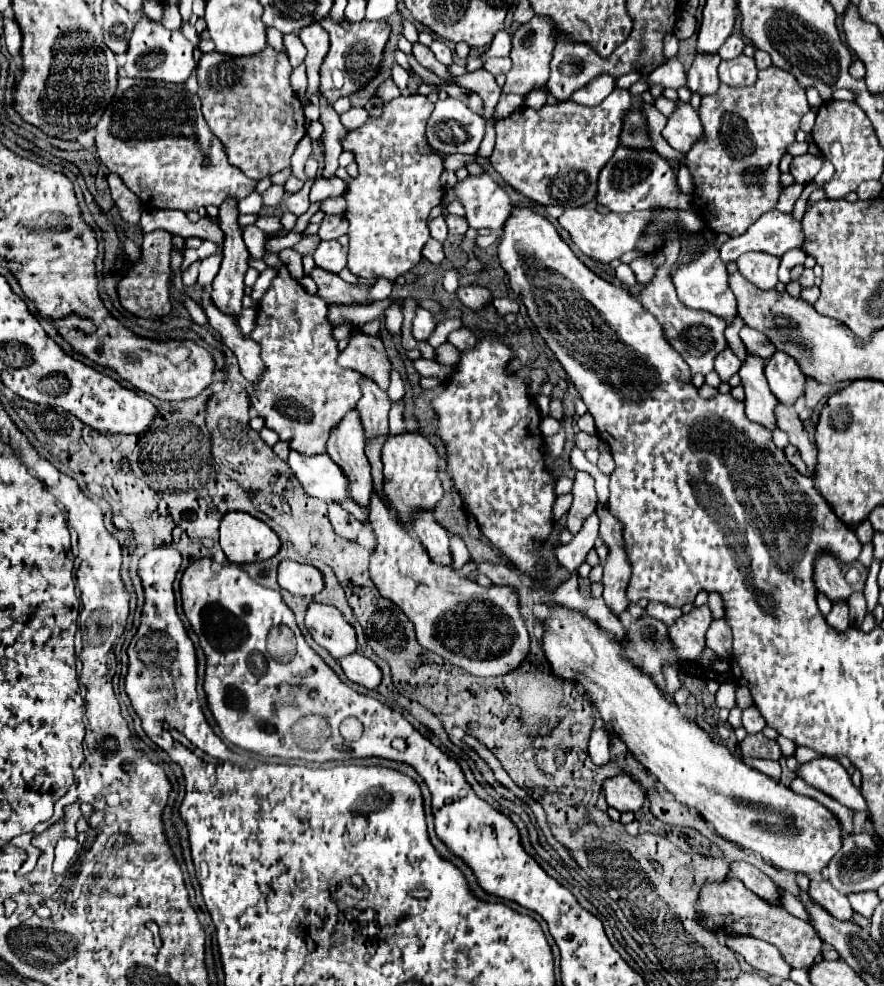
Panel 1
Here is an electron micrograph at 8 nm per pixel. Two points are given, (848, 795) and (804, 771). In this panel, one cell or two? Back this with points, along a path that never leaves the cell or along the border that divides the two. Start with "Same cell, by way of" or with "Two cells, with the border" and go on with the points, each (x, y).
Same cell, by way of (824, 785)

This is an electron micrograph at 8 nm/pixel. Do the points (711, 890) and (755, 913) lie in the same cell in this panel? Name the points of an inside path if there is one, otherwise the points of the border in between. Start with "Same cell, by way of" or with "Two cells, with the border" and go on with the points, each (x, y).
Same cell, by way of (730, 891)

